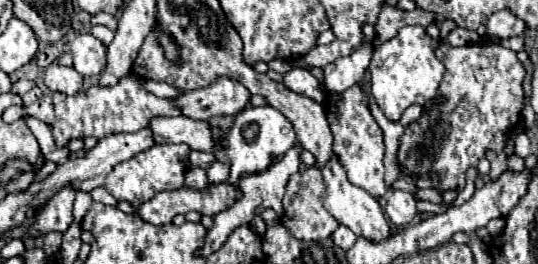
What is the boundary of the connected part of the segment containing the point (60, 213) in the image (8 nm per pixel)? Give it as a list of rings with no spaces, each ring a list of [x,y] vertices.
[[[64,186],[58,190],[44,206],[40,216],[36,218],[36,224],[28,230],[28,236],[38,236],[38,234],[48,234],[50,230],[66,232],[68,226],[72,224],[72,204],[74,204],[74,194],[76,190]]]

